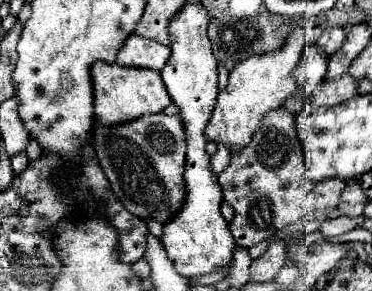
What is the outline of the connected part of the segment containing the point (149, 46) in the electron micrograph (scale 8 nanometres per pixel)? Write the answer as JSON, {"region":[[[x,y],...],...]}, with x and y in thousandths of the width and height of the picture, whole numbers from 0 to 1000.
{"region":[[[347,120],[347,134],[331,148],[315,189],[315,216],[325,230],[379,230],[433,244],[433,230],[444,230],[444,210],[454,210],[454,189],[460,162],[374,120]]]}

